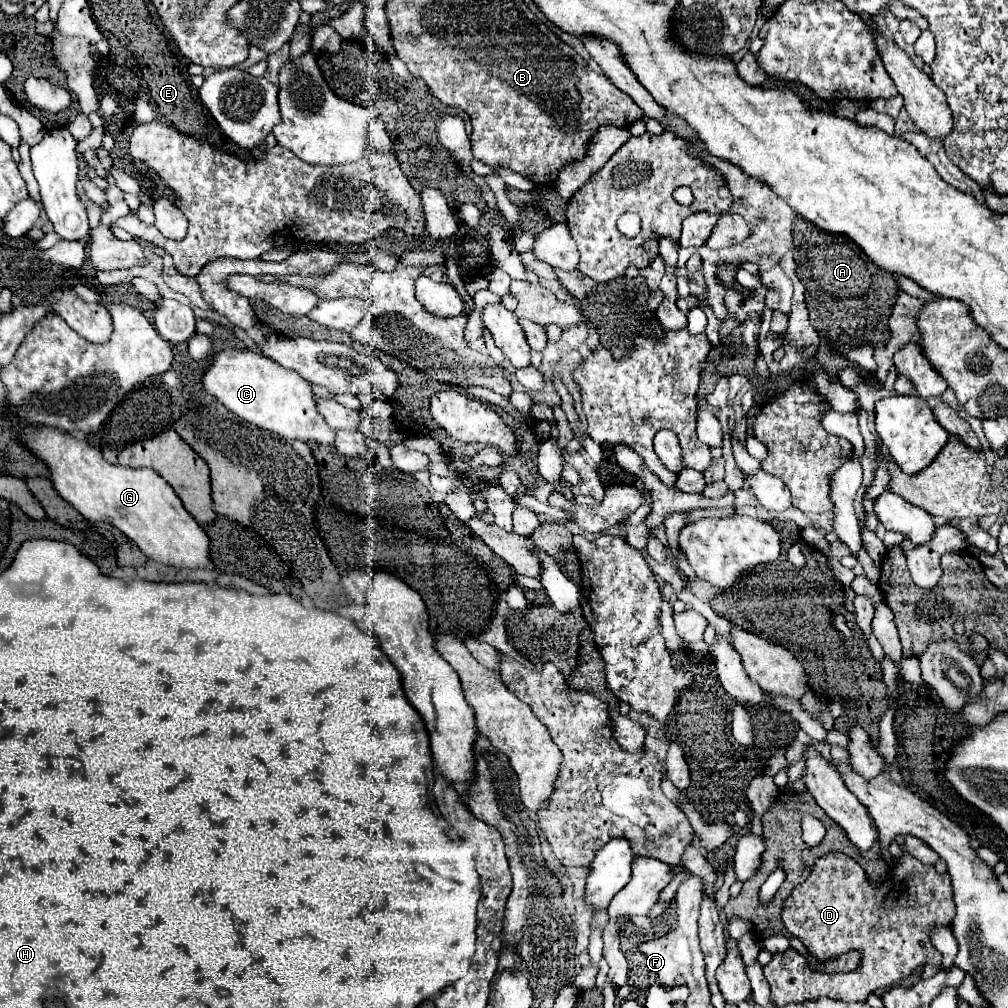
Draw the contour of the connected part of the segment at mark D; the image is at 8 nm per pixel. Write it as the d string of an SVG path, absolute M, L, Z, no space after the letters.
M904 852L904 856L890 870L886 882L882 884L872 884L866 872L852 858L844 854L826 854L814 864L808 880L802 882L784 900L784 908L782 908L784 928L790 934L794 934L806 946L808 952L818 952L818 958L822 962L832 960L844 952L852 952L854 948L864 948L864 960L850 974L828 974L828 972L810 970L808 962L804 962L804 958L792 948L784 954L774 954L772 962L764 966L764 976L770 984L772 1002L784 1006L784 1004L792 1004L792 1002L796 1004L796 1002L816 1000L824 996L834 1000L844 1000L844 1002L864 1002L868 994L876 992L878 988L886 990L896 986L900 980L908 978L918 966L924 964L940 966L942 956L938 950L932 948L928 934L936 924L948 926L954 914L956 914L956 906L952 904L952 886L948 874L938 874L934 866L920 864L920 860L910 858L908 852Z

